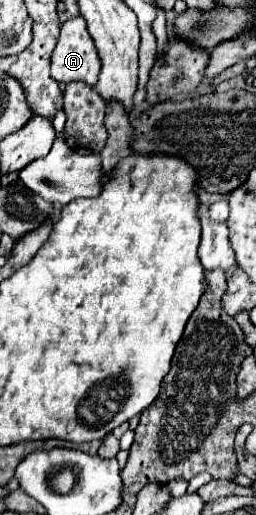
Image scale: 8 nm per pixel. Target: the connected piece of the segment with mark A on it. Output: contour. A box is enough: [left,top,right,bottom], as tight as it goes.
[51,16,101,86]

